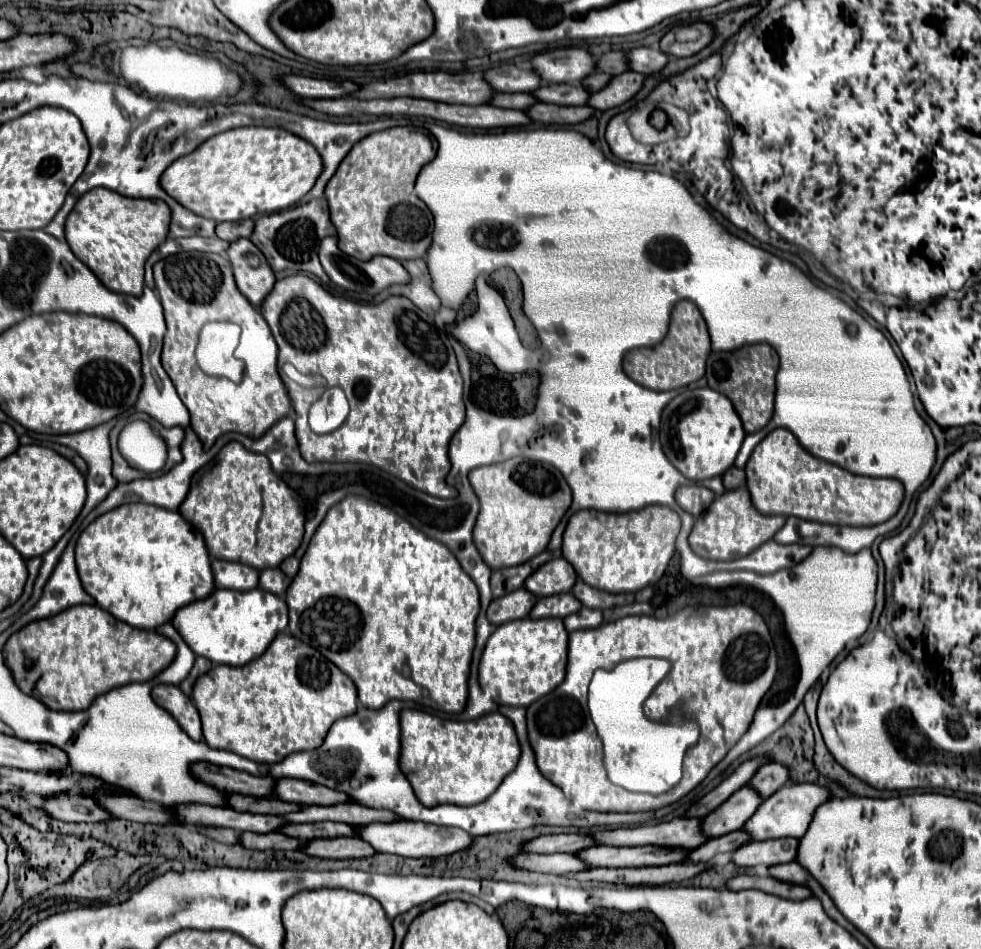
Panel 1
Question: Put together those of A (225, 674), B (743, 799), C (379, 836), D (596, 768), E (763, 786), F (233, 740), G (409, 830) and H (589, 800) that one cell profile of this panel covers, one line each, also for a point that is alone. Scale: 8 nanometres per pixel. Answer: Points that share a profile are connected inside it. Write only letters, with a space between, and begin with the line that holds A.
A F
B
C G
D H
E

